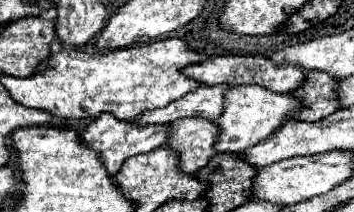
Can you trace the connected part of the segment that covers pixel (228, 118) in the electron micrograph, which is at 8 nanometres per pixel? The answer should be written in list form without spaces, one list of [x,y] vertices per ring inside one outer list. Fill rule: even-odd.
[[[230,87],[224,93],[224,111],[214,121],[218,127],[218,137],[214,143],[214,149],[218,153],[240,153],[246,147],[252,147],[254,143],[260,143],[274,131],[274,127],[280,127],[288,121],[290,111],[298,111],[298,99],[292,95],[274,95],[272,91],[266,91],[262,87]]]

